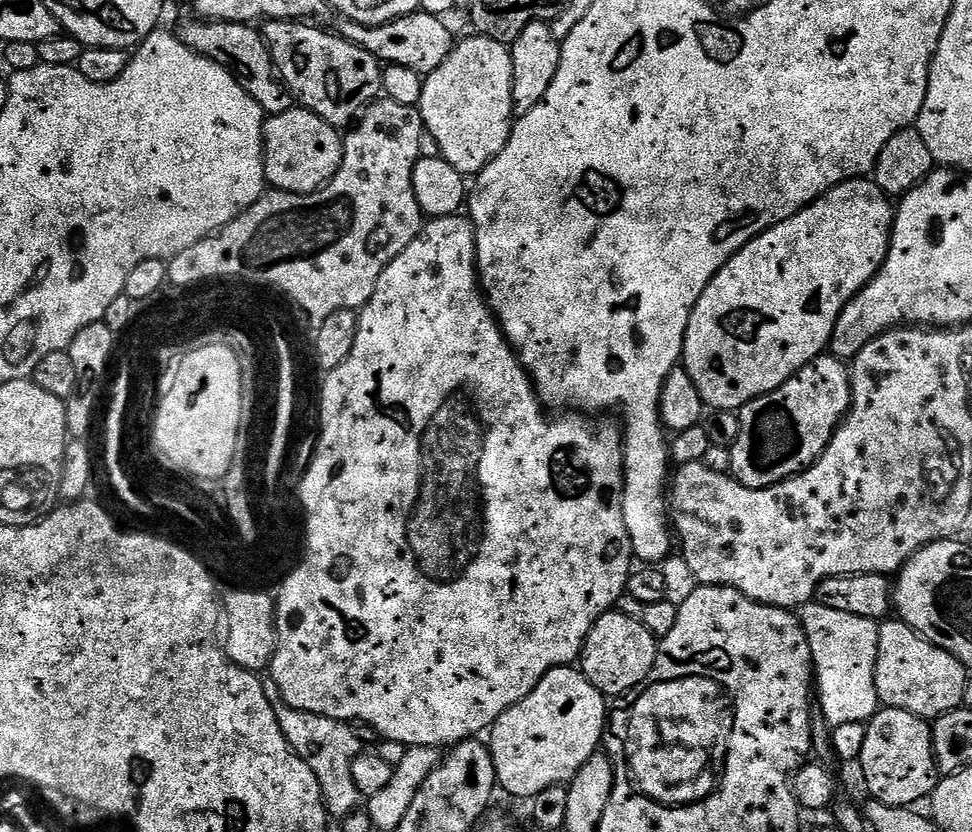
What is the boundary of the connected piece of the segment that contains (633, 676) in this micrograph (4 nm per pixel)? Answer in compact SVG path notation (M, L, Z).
M613 610L602 614L602 618L594 622L580 654L578 667L604 697L619 698L638 687L646 674L650 674L657 647L657 637L652 636L646 626L638 626L634 618L626 618L626 614Z

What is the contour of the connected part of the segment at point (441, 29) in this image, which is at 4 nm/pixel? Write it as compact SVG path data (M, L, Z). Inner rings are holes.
M419 10L385 24L376 24L373 28L353 20L341 19L339 23L339 35L351 44L357 44L362 50L374 54L374 58L385 65L414 70L422 78L438 70L454 47L452 32L444 25L445 21Z

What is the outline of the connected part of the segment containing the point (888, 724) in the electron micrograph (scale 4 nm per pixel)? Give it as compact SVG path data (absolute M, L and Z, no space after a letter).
M881 707L867 723L866 742L862 742L862 754L858 761L868 796L891 808L912 808L919 800L927 801L938 783L936 755L932 749L932 724L906 710Z

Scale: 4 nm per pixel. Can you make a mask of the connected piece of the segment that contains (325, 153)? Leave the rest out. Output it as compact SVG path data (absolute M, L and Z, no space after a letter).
M293 106L264 122L264 179L277 192L306 194L323 188L344 157L341 133L309 108Z

